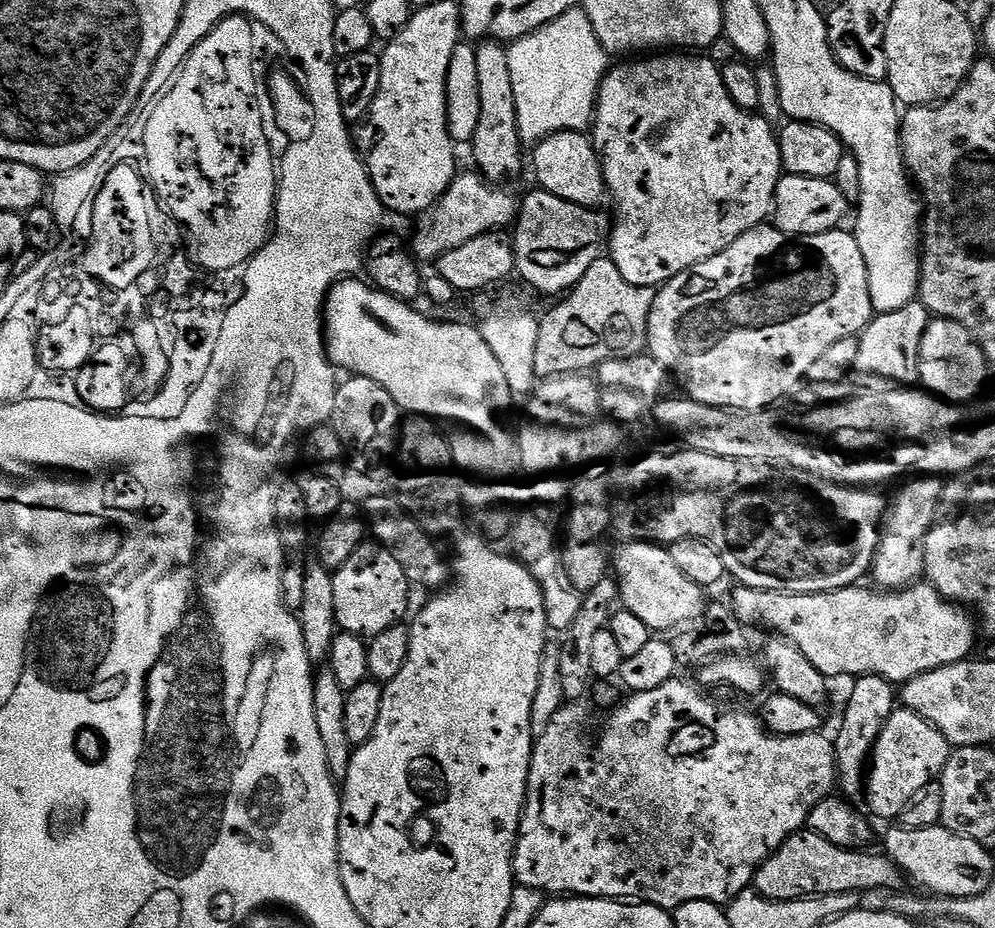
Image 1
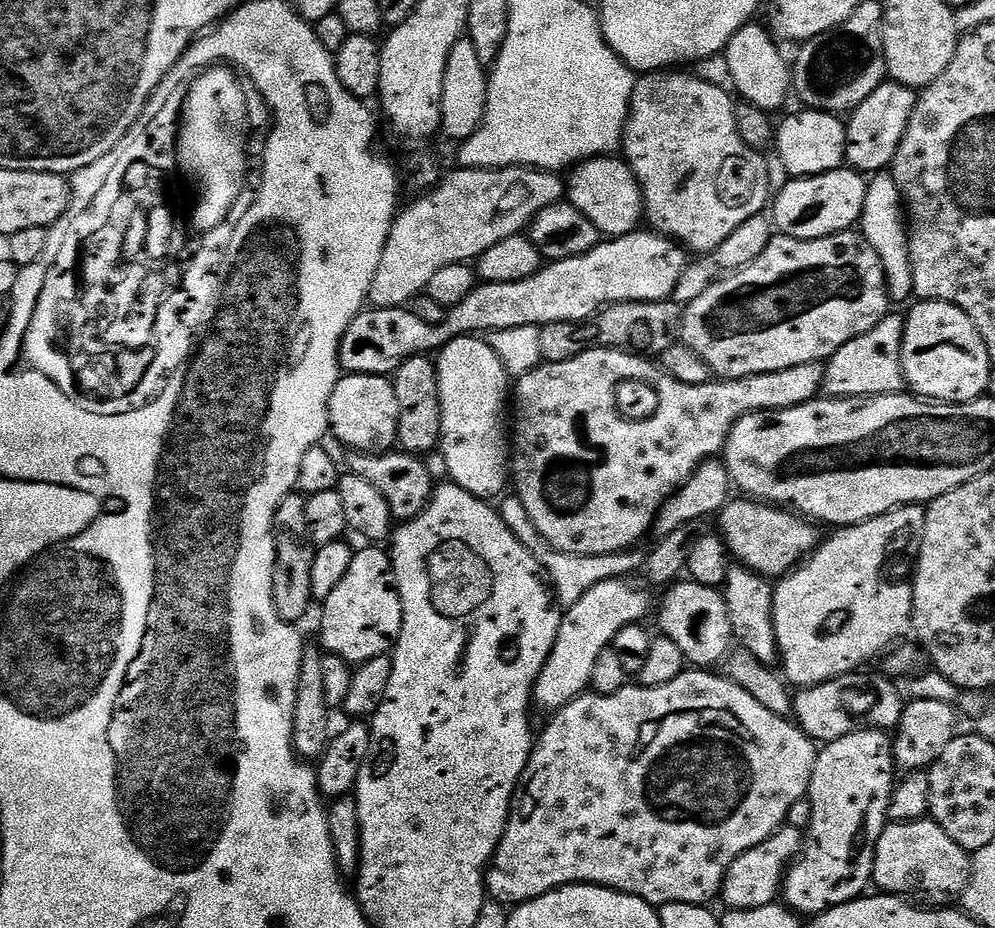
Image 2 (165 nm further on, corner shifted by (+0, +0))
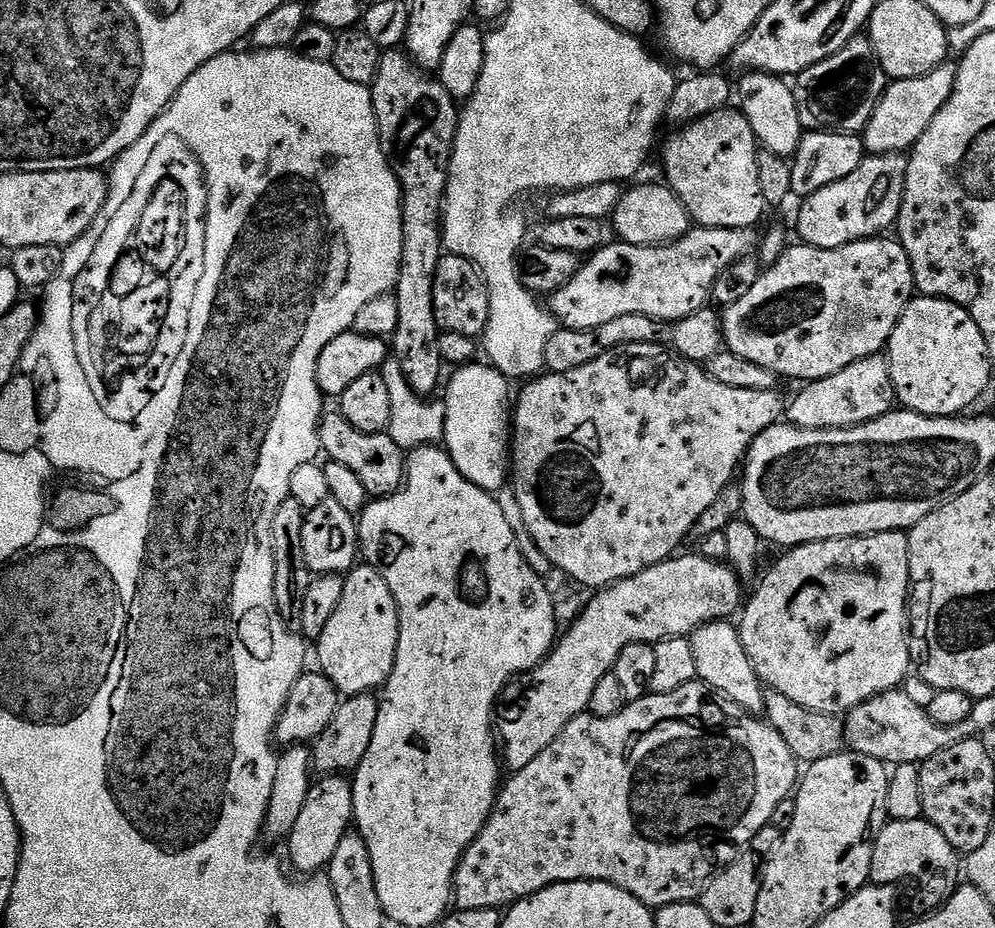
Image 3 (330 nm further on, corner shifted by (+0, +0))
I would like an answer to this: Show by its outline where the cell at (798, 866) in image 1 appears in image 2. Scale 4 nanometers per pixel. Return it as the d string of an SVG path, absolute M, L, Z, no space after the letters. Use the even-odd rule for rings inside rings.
M785 823L776 829L776 833L773 836L766 838L758 846L746 850L738 858L734 858L734 862L729 866L727 874L724 875L722 900L728 903L727 907L735 910L738 908L757 908L763 904L773 903L781 895L785 875L790 865L799 856L805 839L805 833L797 825Z

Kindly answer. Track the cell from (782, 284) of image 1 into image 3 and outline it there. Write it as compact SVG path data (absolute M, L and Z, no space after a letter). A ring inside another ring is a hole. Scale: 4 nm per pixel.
M888 238L859 240L841 248L815 248L803 242L797 243L797 248L788 246L782 256L778 258L778 262L775 262L769 268L763 269L759 273L761 276L725 312L722 312L724 342L727 351L738 354L738 358L746 358L746 362L754 362L754 366L762 366L766 370L770 370L778 378L789 376L792 380L800 380L799 382L830 378L830 374L838 374L838 370L846 370L846 366L850 366L862 358L883 353L887 349L888 339L892 336L894 326L902 318L906 306L914 298L916 292L914 274L906 250L900 245L899 239L884 239Z

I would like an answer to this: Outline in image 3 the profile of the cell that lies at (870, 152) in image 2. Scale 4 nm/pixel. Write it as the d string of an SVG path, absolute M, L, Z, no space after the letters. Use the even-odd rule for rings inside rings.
M945 62L930 70L930 74L891 81L862 133L865 153L874 156L895 156L911 150L918 142L918 138L926 134L926 126L934 122L934 114L938 114L938 110L946 106L954 90L956 70L955 63Z

